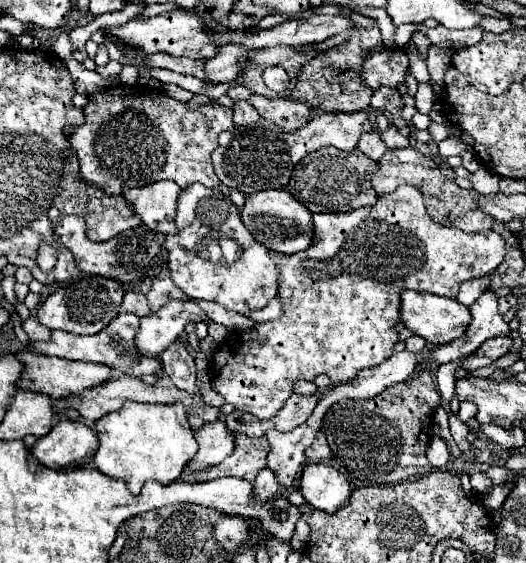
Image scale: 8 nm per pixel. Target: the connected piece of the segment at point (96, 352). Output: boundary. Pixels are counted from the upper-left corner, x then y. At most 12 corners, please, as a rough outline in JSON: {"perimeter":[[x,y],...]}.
{"perimeter":[[118,314],[94,336],[52,330],[30,346],[48,356],[106,364],[128,376],[162,376],[138,360],[138,318]]}

